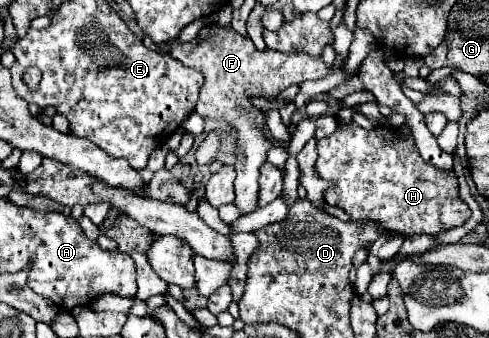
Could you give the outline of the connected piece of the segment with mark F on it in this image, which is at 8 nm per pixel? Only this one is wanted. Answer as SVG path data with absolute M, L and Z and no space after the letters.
M341 19L333 37L336 58L331 67L325 67L323 59L311 59L305 53L295 53L295 55L283 55L279 51L267 49L267 51L257 51L253 41L247 37L241 37L237 31L215 27L215 25L205 25L199 35L189 41L189 43L177 43L169 41L167 45L171 47L171 57L179 59L185 67L191 67L199 73L203 73L205 83L201 87L201 95L197 101L195 111L203 117L215 117L215 119L225 119L229 121L237 133L239 133L239 143L237 143L237 179L235 179L235 205L239 207L241 215L247 215L257 209L257 177L261 165L267 161L267 151L271 149L271 143L263 135L263 125L265 125L265 113L255 109L253 103L249 101L249 95L255 93L267 101L275 99L281 91L285 91L289 85L307 81L307 79L323 79L335 69L342 67L342 60L347 56L349 47L354 39L354 34Z

